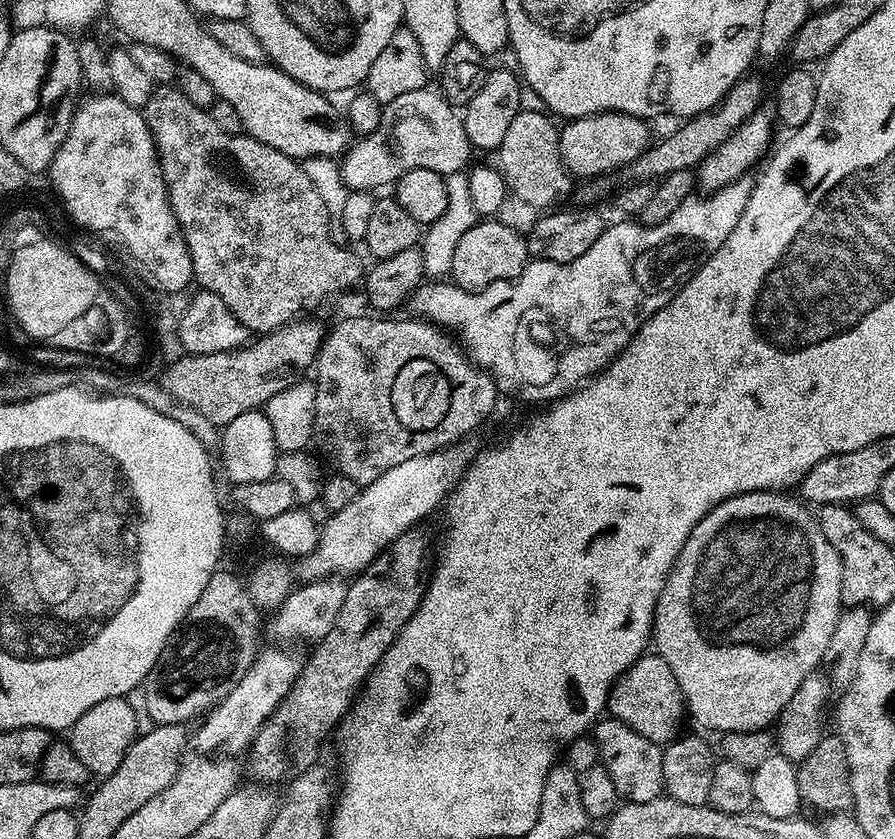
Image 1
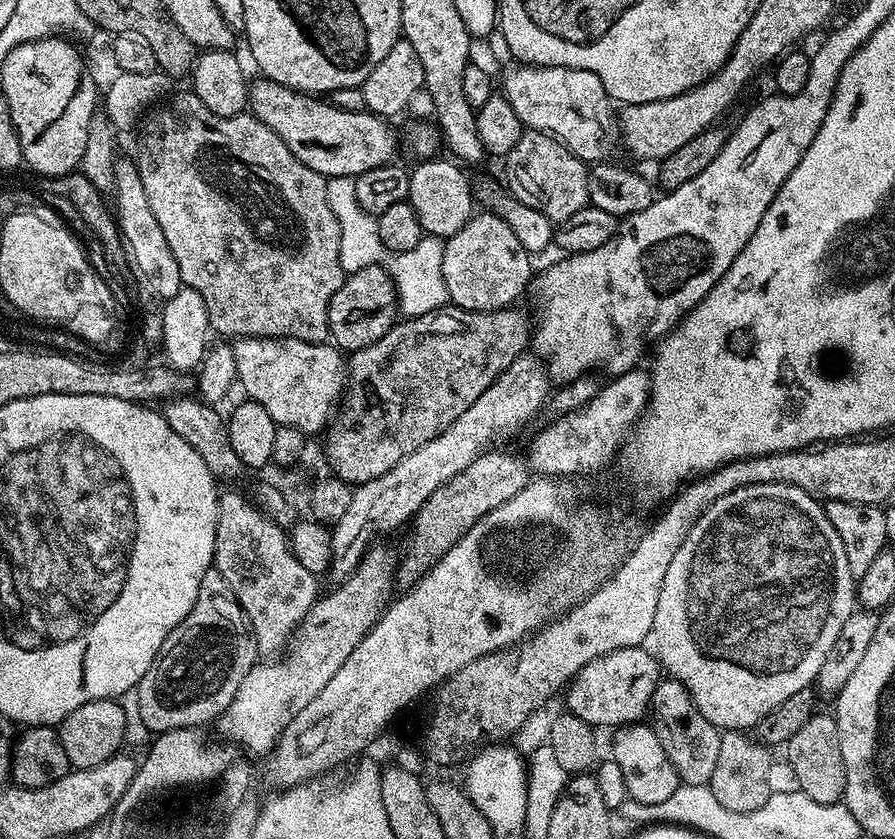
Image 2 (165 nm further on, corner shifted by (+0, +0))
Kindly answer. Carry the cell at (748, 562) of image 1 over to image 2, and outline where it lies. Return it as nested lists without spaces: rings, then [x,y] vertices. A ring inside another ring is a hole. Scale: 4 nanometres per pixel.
[[[748,485],[718,498],[686,534],[662,582],[650,636],[653,641],[656,639],[654,652],[661,669],[688,691],[706,722],[721,730],[752,730],[775,708],[781,707],[787,699],[801,695],[805,691],[803,688],[815,681],[822,662],[826,662],[826,653],[830,646],[834,646],[834,638],[838,638],[842,626],[846,626],[846,618],[852,616],[856,603],[854,578],[850,574],[850,565],[846,563],[846,550],[842,550],[842,538],[838,538],[834,526],[830,526],[830,518],[826,518],[823,503],[804,493],[797,485]]]

